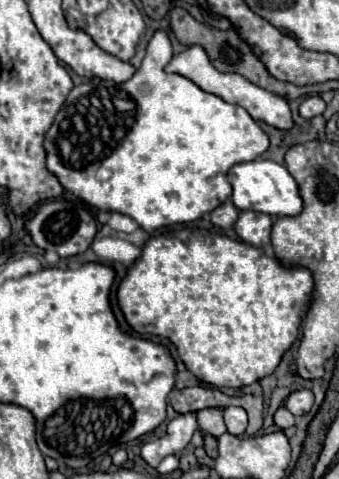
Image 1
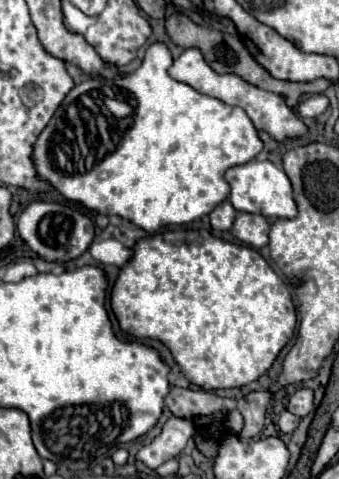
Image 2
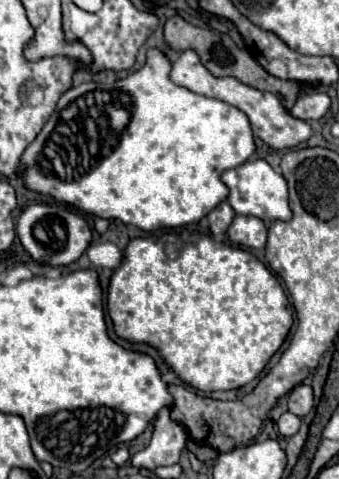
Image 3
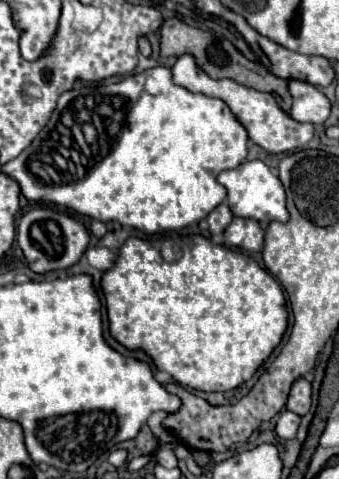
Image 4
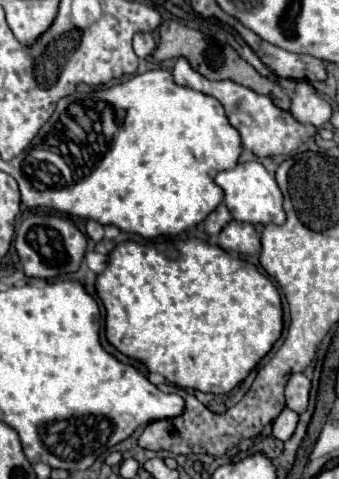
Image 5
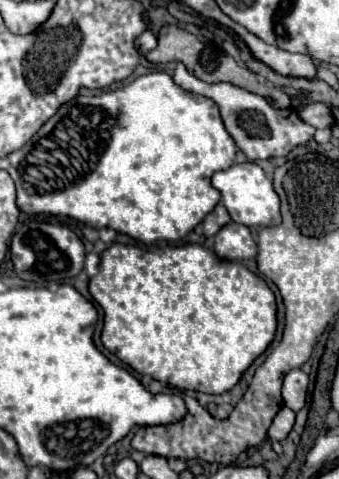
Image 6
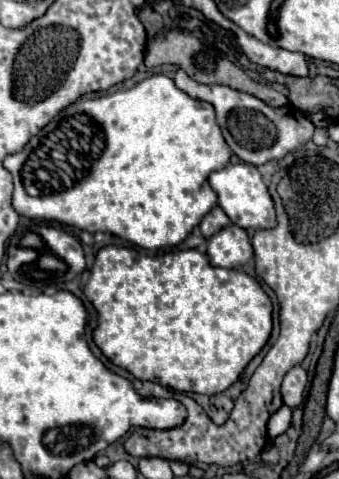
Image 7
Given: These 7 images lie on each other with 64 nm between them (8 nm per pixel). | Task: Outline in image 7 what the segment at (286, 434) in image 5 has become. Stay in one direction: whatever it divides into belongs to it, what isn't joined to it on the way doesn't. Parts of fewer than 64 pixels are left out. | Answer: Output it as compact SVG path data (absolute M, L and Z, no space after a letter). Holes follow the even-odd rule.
M282 406L278 412L274 412L268 420L268 436L276 438L282 432L286 432L286 428L290 426L290 418L292 418L292 410L288 406Z

